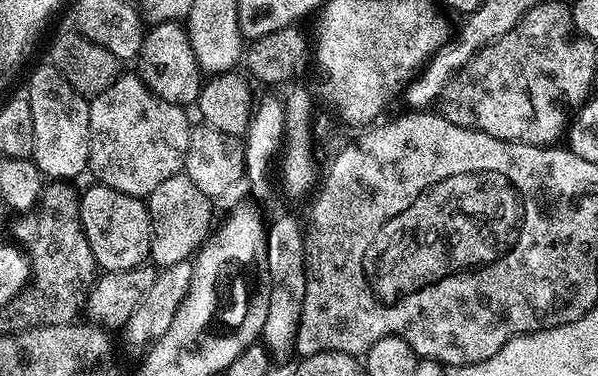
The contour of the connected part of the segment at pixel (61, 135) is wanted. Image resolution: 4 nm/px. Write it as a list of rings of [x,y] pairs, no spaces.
[[[51,65],[36,67],[28,79],[28,92],[26,98],[30,105],[30,117],[34,117],[34,149],[30,156],[44,177],[56,181],[72,181],[80,174],[88,171],[88,158],[90,157],[90,113],[88,112],[89,100],[77,93],[68,84],[66,77],[58,73],[58,69]]]

